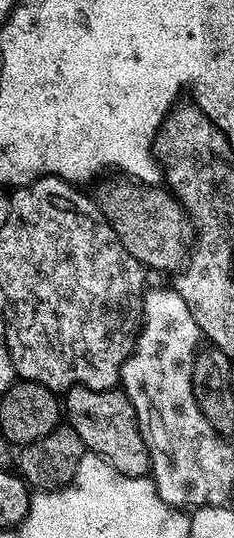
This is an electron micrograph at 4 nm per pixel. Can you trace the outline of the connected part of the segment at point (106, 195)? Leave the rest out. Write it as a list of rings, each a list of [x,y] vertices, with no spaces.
[[[126,176],[107,178],[93,191],[95,203],[107,218],[113,228],[117,240],[129,251],[133,257],[148,271],[171,270],[176,271],[188,258],[189,247],[193,242],[193,234],[189,229],[189,219],[183,206],[176,200],[170,190],[159,184],[144,184],[136,182]]]

